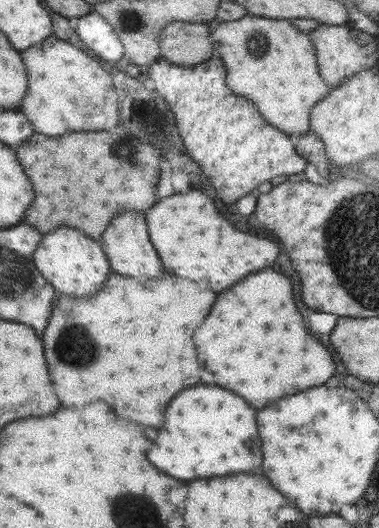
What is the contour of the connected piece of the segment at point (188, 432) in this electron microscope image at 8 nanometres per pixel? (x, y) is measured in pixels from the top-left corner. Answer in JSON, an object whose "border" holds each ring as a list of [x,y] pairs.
{"border":[[[196,384],[178,392],[166,412],[162,428],[146,452],[148,462],[176,480],[196,480],[238,472],[256,472],[260,466],[260,440],[254,410],[238,396],[218,388]]]}

